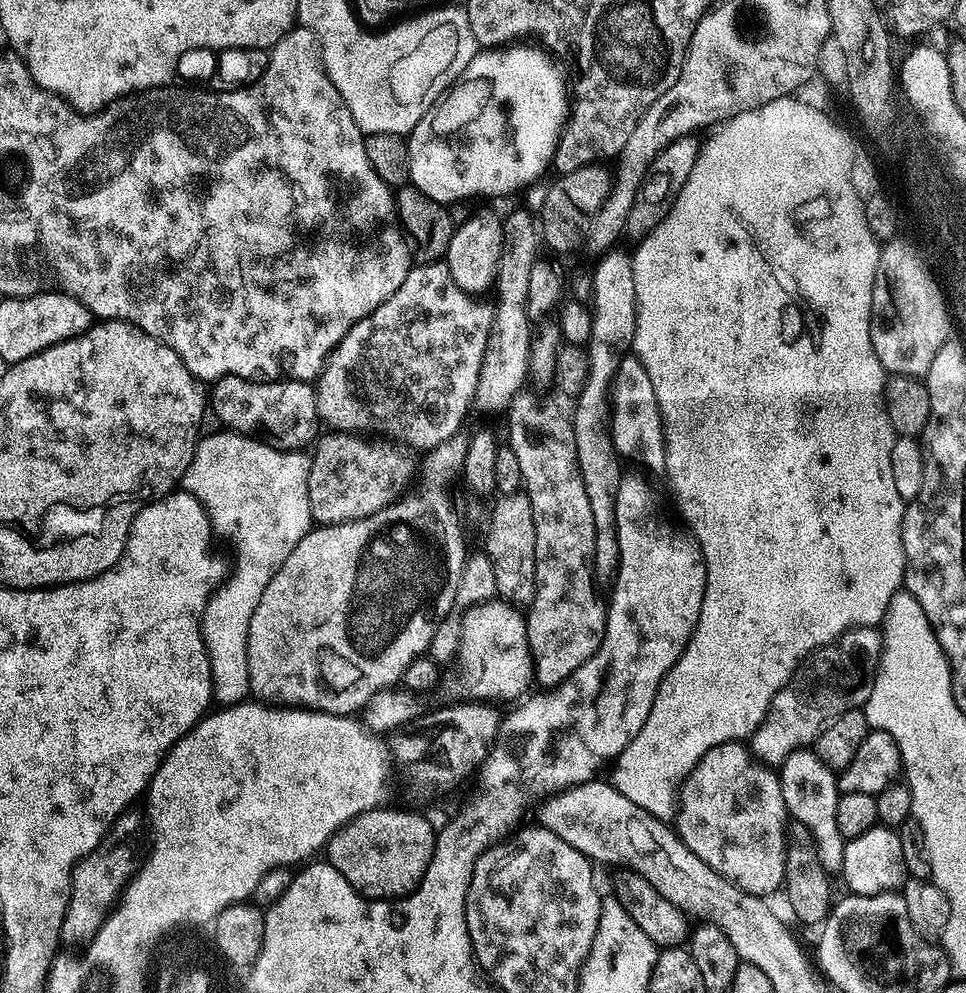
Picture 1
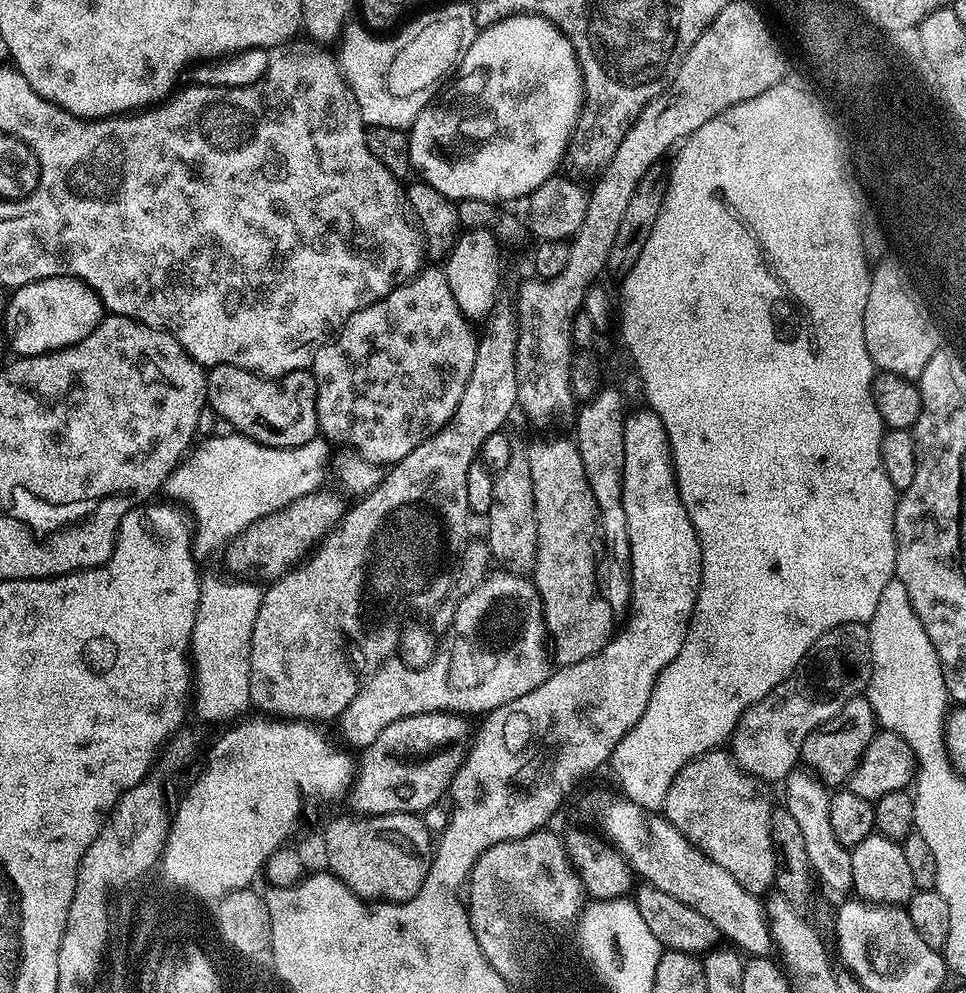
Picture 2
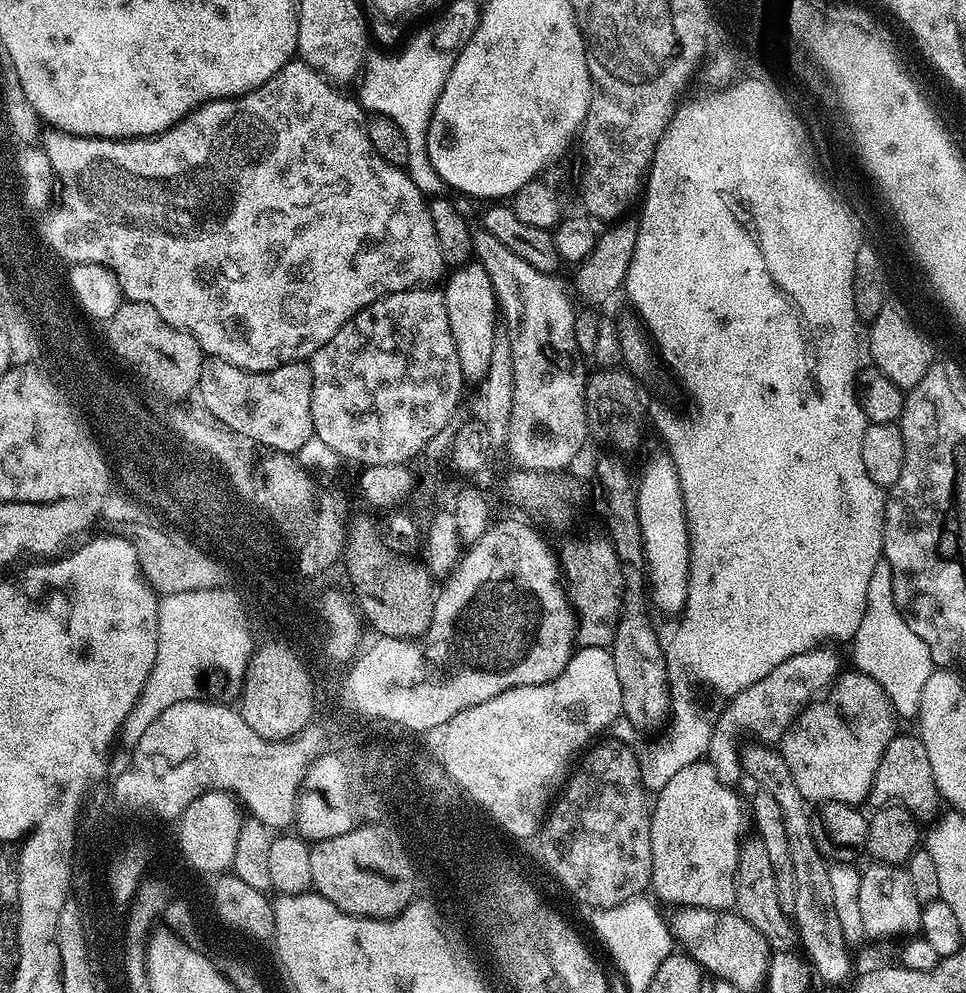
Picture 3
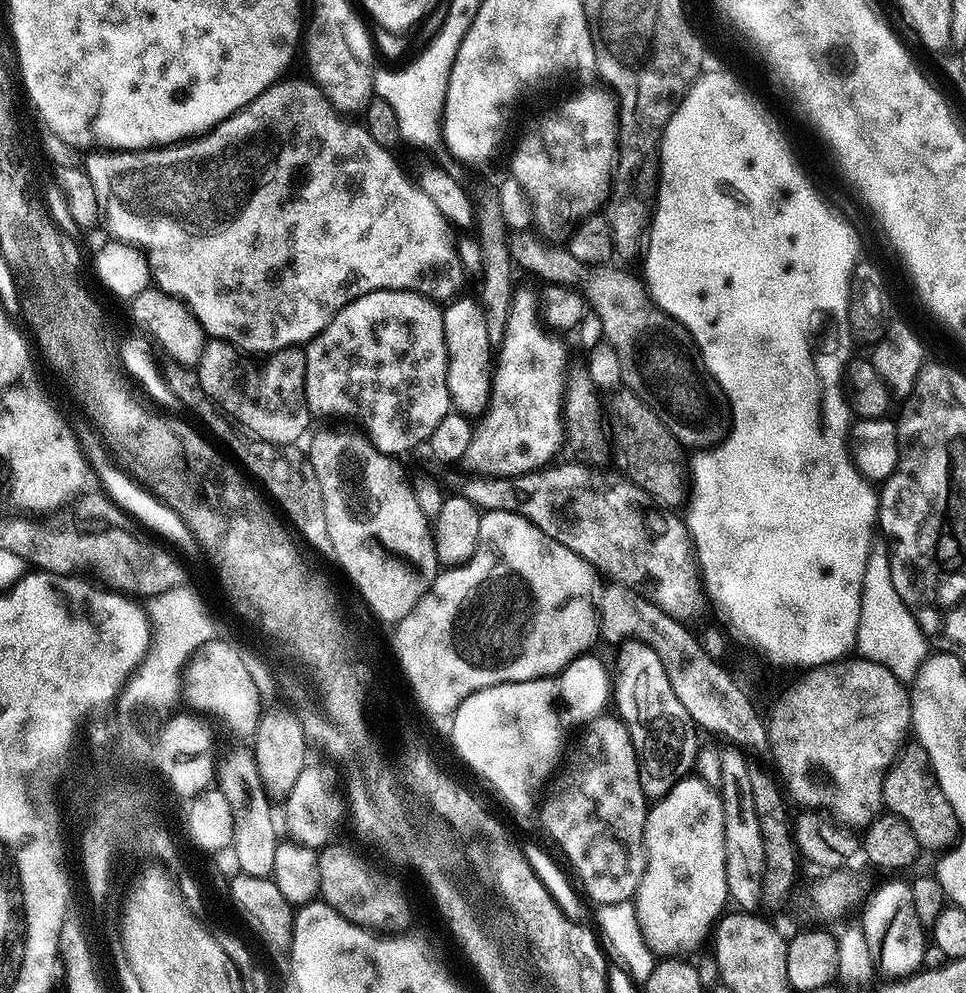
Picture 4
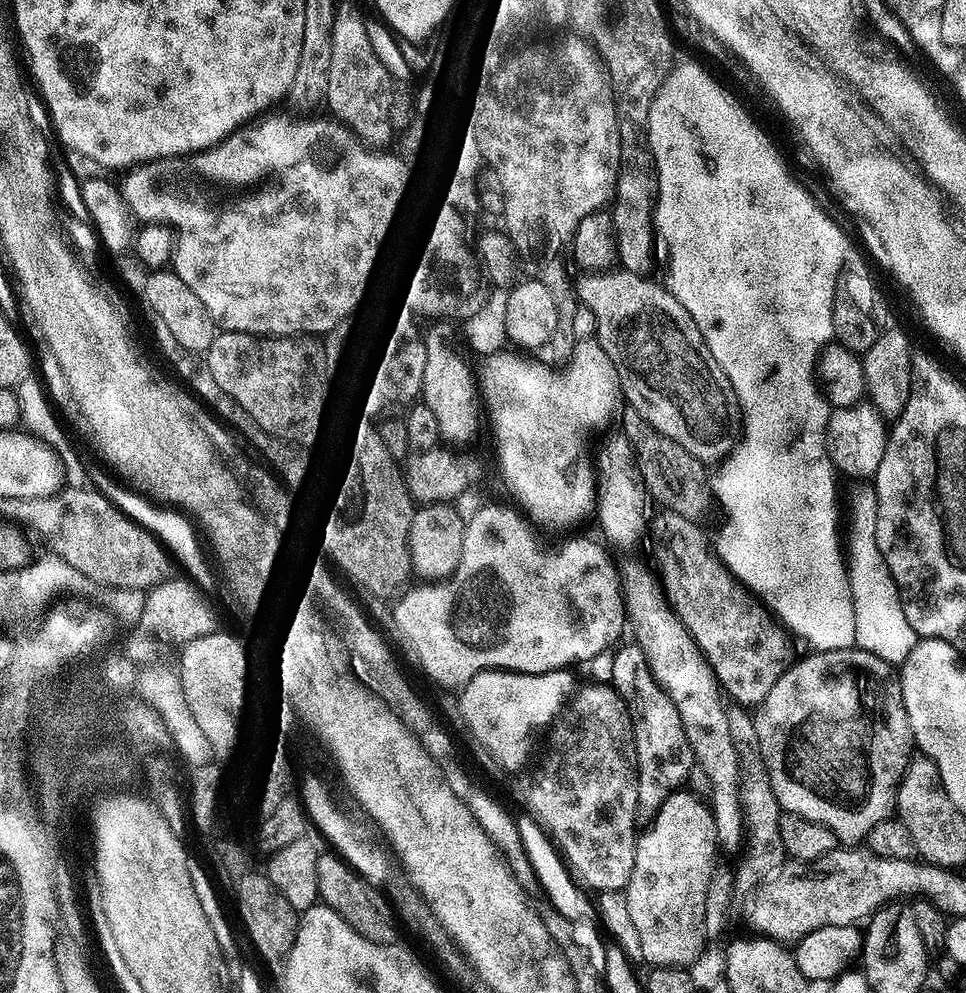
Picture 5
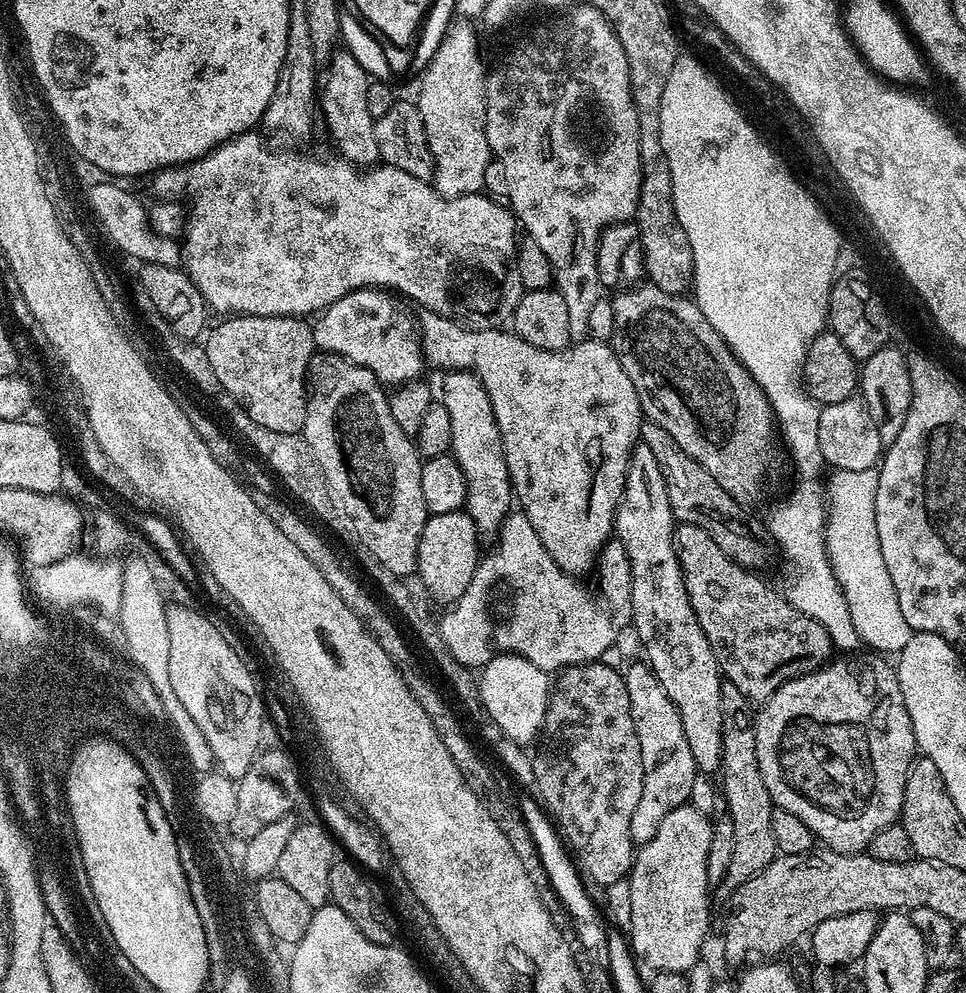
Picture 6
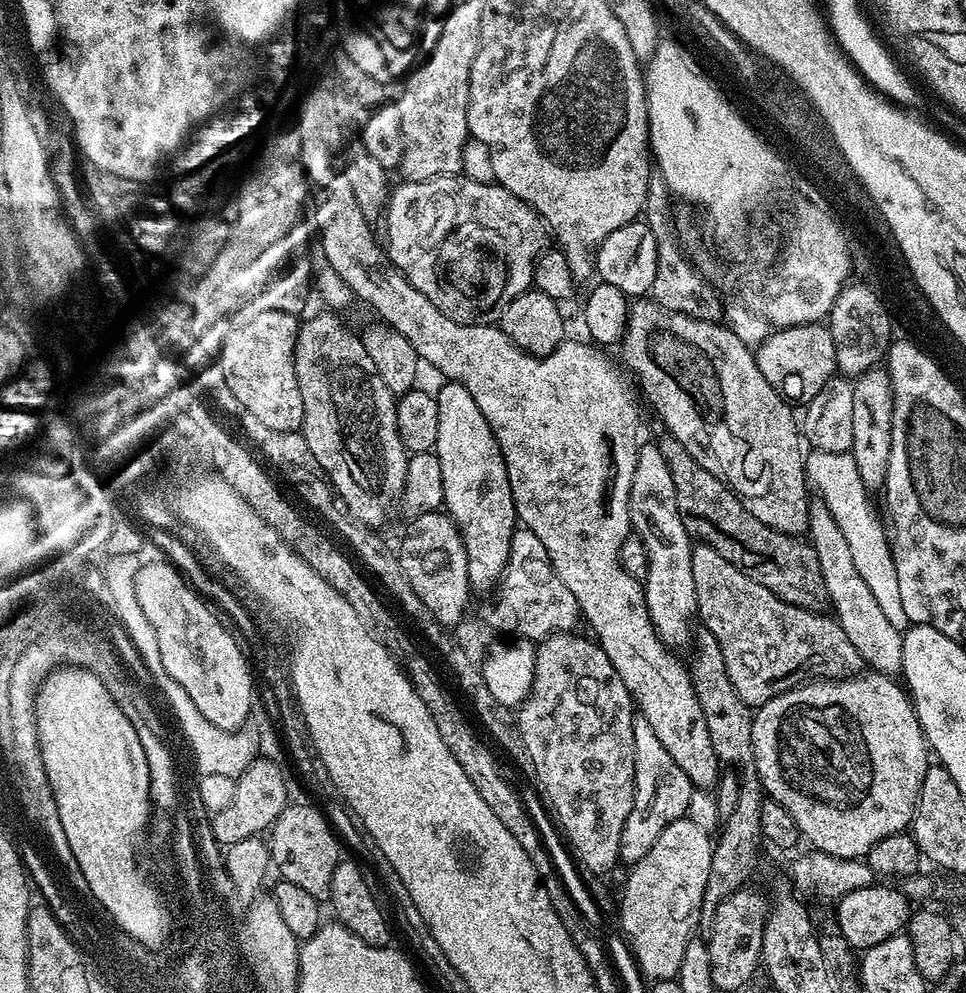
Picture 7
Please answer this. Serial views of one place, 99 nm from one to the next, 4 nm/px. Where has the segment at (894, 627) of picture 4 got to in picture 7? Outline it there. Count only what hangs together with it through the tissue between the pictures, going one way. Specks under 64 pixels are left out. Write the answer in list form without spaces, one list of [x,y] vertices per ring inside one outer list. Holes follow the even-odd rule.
[[[809,451],[804,461],[804,470],[811,487],[820,491],[819,499],[830,510],[834,522],[838,522],[850,546],[854,566],[870,588],[870,594],[874,594],[874,602],[878,602],[878,607],[890,626],[907,629],[909,622],[906,610],[902,610],[902,598],[898,598],[898,570],[894,570],[890,540],[885,529],[884,532],[880,529],[880,524],[872,513],[872,506],[868,502],[870,493],[862,486],[862,477],[858,474],[858,465],[854,463],[852,453]]]

